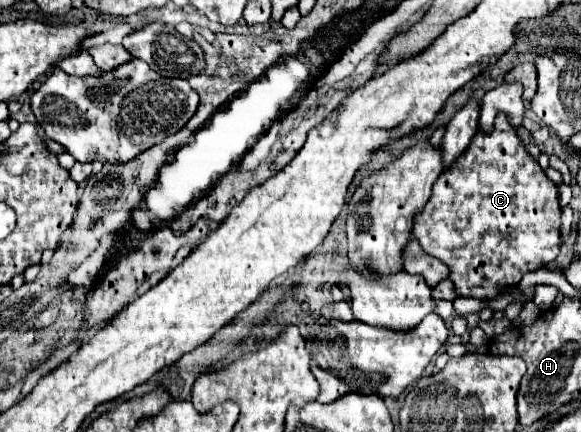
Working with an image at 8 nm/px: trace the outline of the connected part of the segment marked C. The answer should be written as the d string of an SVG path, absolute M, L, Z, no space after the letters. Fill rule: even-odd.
M498 115L496 117L496 123L494 123L494 131L490 135L486 133L478 133L472 143L470 143L470 151L466 151L466 155L462 155L462 159L458 159L458 163L454 163L454 167L450 167L450 171L444 171L438 181L434 183L432 187L432 197L430 201L426 203L426 207L422 209L422 215L416 219L416 225L414 225L414 237L420 241L422 249L444 261L448 267L450 267L450 279L454 281L456 285L456 291L458 295L464 295L464 297L476 297L476 299L492 299L496 297L498 293L502 293L506 287L514 287L520 283L522 275L524 273L530 273L530 271L536 271L540 267L544 267L546 263L554 261L560 253L560 201L558 201L558 187L556 183L552 183L544 171L540 169L538 161L534 161L526 149L524 149L524 143L518 139L516 131L510 127L508 119L504 115Z

